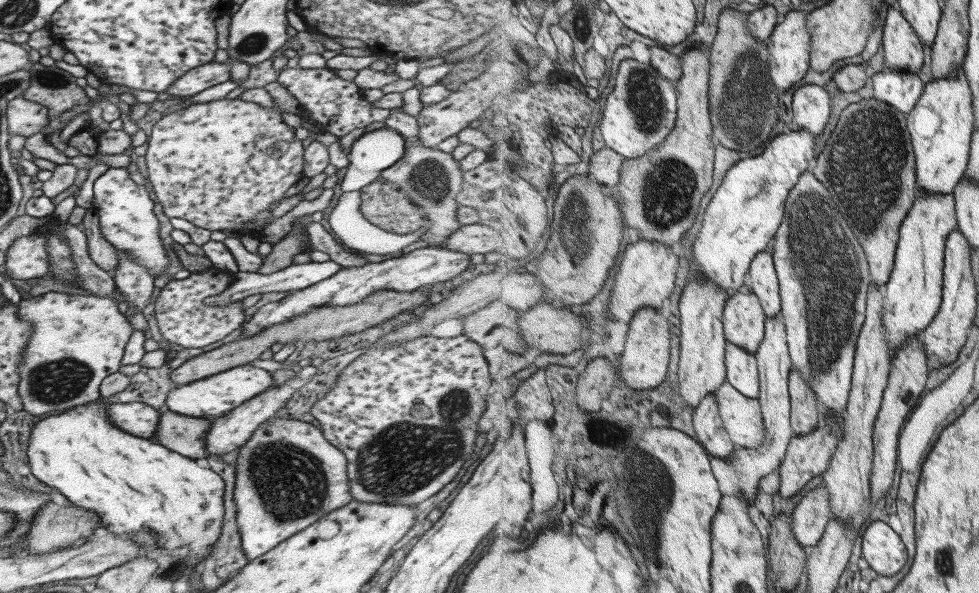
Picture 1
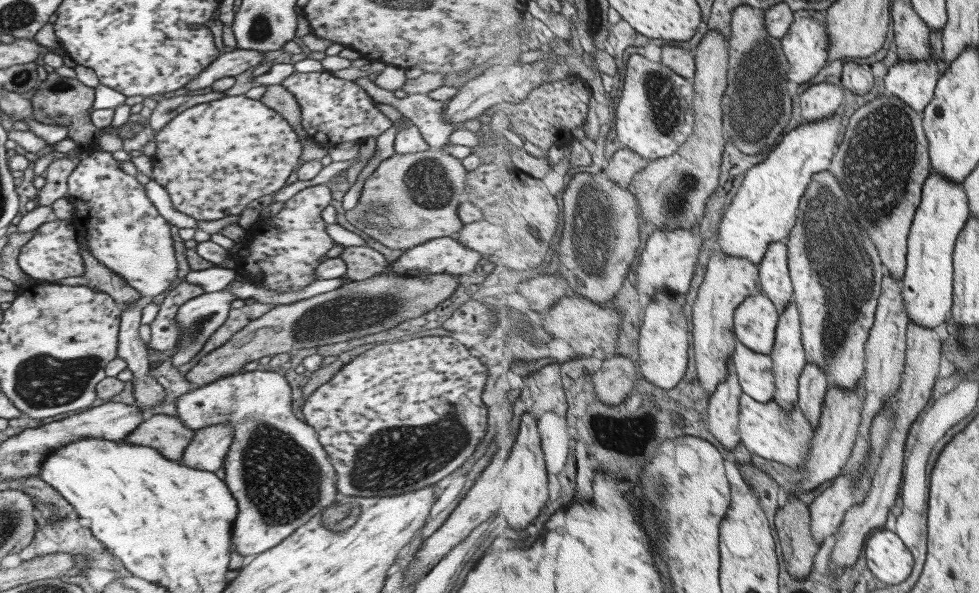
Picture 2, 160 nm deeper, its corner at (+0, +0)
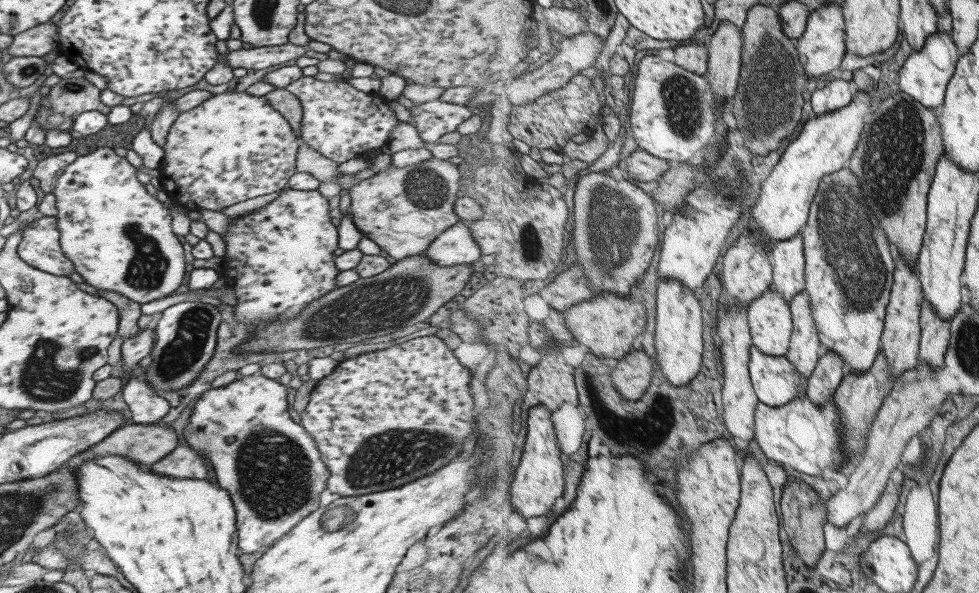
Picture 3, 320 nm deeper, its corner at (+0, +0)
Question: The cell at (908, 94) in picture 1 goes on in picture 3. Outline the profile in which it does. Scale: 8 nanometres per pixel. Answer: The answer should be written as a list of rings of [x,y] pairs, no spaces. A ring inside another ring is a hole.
[[[952,32],[935,33],[928,38],[922,50],[913,52],[899,69],[900,86],[897,90],[906,92],[930,109],[937,110],[945,104],[948,86],[956,74],[962,55]]]

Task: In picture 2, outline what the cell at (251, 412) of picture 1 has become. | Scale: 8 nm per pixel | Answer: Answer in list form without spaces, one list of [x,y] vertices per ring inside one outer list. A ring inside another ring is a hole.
[[[221,424],[195,431],[177,462],[187,468],[215,472],[222,466],[232,439],[232,432],[231,425]]]

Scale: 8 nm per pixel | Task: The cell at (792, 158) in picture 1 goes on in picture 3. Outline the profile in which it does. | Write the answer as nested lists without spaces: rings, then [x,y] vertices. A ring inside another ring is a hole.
[[[859,91],[856,101],[844,109],[816,116],[802,128],[797,140],[794,140],[781,162],[763,183],[756,203],[751,205],[751,218],[756,223],[753,231],[761,229],[771,242],[789,240],[801,233],[809,223],[809,210],[812,209],[821,181],[826,175],[845,169],[851,163],[853,153],[857,151],[865,130],[866,118],[872,116],[873,98],[870,93]]]

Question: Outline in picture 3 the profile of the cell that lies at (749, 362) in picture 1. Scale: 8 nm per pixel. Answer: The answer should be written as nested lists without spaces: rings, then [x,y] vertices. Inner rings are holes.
[[[755,345],[751,350],[750,373],[760,402],[780,407],[806,399],[808,379],[786,356],[765,354]]]

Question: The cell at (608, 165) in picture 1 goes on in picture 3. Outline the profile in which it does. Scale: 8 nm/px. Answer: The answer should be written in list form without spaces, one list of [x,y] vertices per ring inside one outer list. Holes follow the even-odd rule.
[[[640,148],[627,158],[626,163],[629,176],[641,182],[657,182],[669,171],[669,161],[657,158]]]

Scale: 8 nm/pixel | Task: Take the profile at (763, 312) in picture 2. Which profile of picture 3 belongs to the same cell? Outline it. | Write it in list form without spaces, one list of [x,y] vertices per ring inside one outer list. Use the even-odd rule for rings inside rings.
[[[770,290],[749,305],[754,345],[765,354],[786,356],[794,334],[791,304],[779,292]]]

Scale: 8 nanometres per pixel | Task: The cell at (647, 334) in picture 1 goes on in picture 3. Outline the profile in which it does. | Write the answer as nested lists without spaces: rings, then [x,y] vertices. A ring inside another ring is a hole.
[[[662,279],[656,291],[655,350],[658,370],[674,384],[687,386],[703,366],[703,306],[698,293],[681,281]]]

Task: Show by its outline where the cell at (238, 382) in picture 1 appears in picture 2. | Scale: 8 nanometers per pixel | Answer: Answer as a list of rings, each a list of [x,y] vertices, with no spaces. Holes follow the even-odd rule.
[[[260,370],[235,372],[209,384],[178,396],[175,403],[176,417],[181,425],[195,432],[214,425],[231,425],[232,439],[225,453],[222,466],[224,483],[236,500],[236,517],[232,524],[230,542],[240,555],[259,554],[273,548],[301,523],[313,515],[319,516],[323,508],[335,502],[336,476],[326,452],[317,440],[317,435],[291,413],[290,388],[281,375]]]

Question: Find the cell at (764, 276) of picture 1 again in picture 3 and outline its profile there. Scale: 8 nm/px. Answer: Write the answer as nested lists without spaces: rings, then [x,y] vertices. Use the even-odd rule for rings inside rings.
[[[799,233],[796,237],[789,240],[777,241],[770,253],[769,260],[774,266],[774,278],[771,291],[779,292],[783,295],[783,298],[791,304],[797,294],[804,293],[806,287],[806,266],[808,266],[808,260],[805,254],[805,239],[804,236]]]

